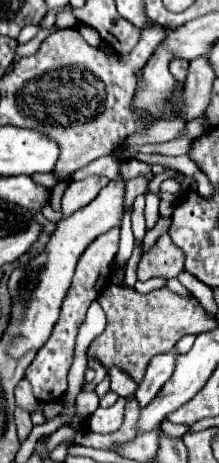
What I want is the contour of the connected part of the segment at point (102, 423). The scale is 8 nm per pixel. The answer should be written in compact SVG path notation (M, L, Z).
M119 398L113 406L109 408L97 408L89 418L87 418L87 430L97 432L97 434L111 434L121 428L123 424L123 414L125 414L125 404L127 398Z

